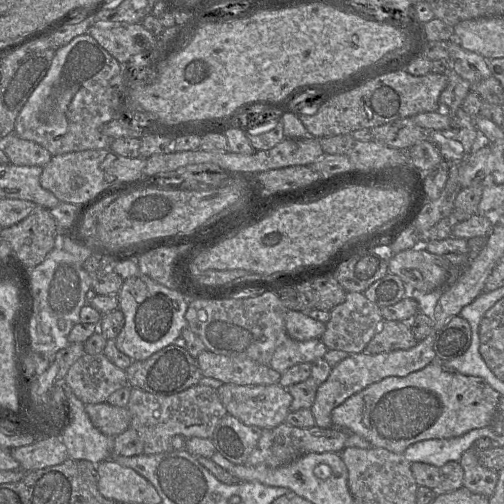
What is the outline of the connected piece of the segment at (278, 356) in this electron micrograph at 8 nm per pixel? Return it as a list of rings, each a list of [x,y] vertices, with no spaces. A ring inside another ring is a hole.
[[[288,336],[276,348],[270,367],[283,374],[296,364],[312,363],[323,358],[327,351],[327,346],[320,339],[297,341]]]

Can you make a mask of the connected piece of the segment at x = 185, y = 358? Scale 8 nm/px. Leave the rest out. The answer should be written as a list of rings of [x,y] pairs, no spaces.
[[[175,344],[166,346],[146,360],[133,361],[125,373],[130,387],[160,396],[182,392],[199,384],[202,377],[197,360],[189,354],[187,349]]]

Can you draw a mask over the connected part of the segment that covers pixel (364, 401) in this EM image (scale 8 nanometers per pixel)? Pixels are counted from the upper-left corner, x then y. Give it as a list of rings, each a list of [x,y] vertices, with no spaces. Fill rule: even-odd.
[[[435,358],[430,364],[421,370],[412,372],[404,377],[390,376],[383,380],[373,383],[362,391],[350,396],[342,404],[332,411],[332,423],[334,428],[348,429],[367,440],[372,447],[384,448],[394,453],[404,454],[405,450],[412,444],[429,439],[449,439],[459,437],[465,433],[478,428],[489,426],[496,412],[499,398],[501,395],[494,390],[484,379],[476,376],[463,375],[445,365],[444,362]]]

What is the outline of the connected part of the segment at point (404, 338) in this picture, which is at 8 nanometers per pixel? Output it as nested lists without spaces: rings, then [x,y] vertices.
[[[384,320],[364,352],[380,354],[394,350],[406,350],[417,343],[408,322]]]

